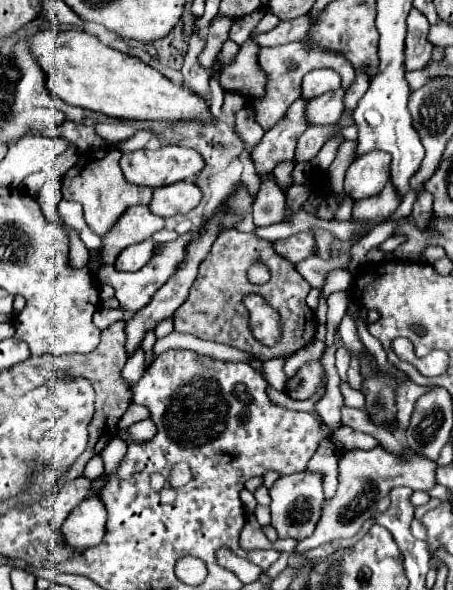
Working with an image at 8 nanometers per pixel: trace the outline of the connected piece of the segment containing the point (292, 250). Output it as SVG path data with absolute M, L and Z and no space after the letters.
M299 232L299 234L293 234L289 238L273 242L275 254L279 254L281 258L285 258L285 260L289 260L293 264L297 264L303 258L311 256L313 246L315 246L315 240L313 240L311 232Z

